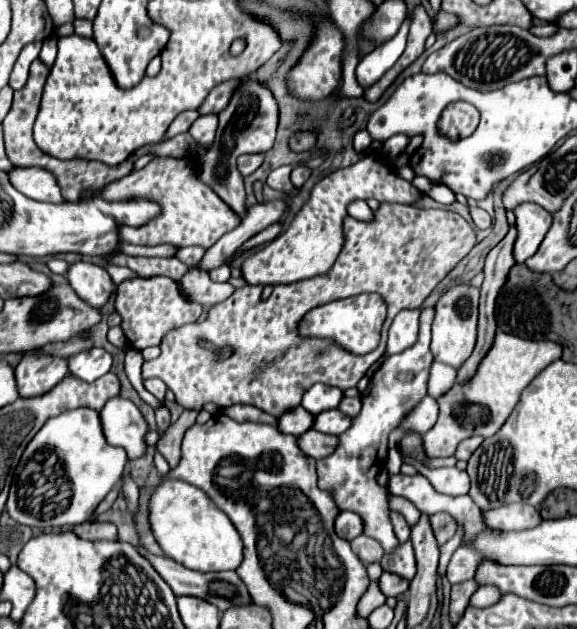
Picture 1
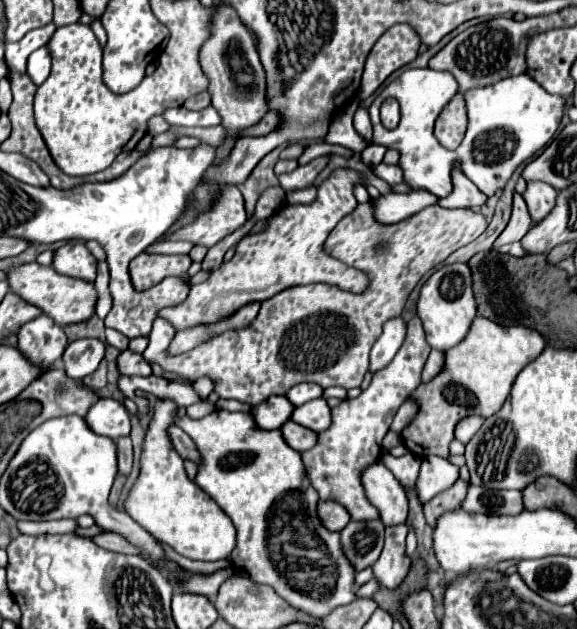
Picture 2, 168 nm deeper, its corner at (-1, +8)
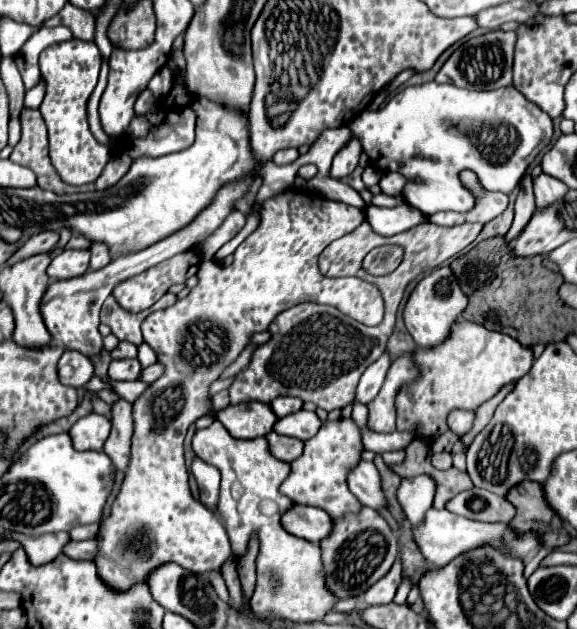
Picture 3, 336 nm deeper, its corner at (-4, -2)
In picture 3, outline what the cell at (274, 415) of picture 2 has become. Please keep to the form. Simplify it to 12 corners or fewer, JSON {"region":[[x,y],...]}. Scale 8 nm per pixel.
{"region":[[243,402],[219,410],[235,438],[265,436],[277,422],[269,404]]}

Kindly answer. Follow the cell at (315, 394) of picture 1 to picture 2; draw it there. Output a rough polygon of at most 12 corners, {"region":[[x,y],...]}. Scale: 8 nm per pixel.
{"region":[[298,384],[286,394],[294,406],[322,398],[322,386]]}

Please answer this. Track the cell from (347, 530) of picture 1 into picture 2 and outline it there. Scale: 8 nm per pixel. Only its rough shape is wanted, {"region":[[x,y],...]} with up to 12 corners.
{"region":[[320,502],[320,520],[340,532],[350,512],[338,502]]}

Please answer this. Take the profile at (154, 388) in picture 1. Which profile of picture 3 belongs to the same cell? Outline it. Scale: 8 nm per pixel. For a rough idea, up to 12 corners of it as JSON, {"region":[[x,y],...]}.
{"region":[[137,358],[113,360],[109,378],[137,380],[141,364]]}

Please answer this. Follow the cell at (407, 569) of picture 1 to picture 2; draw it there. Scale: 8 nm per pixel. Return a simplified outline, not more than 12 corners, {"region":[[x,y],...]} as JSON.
{"region":[[406,524],[386,528],[384,550],[372,566],[384,588],[410,572]]}

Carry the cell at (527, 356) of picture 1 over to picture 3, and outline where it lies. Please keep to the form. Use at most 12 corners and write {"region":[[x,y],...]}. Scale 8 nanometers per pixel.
{"region":[[455,320],[417,348],[395,398],[397,430],[431,444],[451,410],[517,382],[533,352]]}

